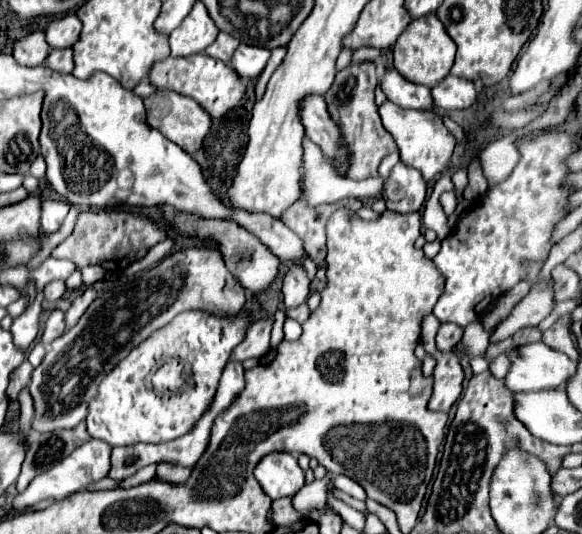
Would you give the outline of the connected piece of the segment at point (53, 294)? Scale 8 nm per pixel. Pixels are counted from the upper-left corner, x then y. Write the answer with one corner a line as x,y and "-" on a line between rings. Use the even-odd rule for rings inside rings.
51,281
47,287
45,287
45,301
53,303
57,301
59,297
63,297
65,293
65,281

